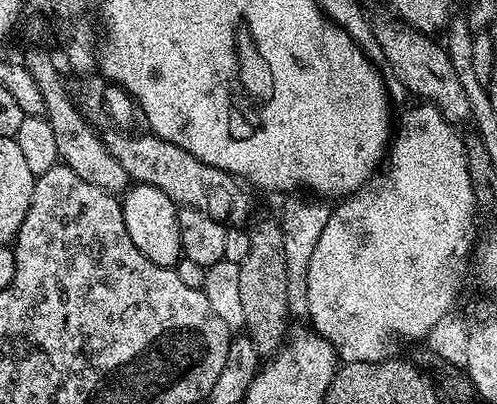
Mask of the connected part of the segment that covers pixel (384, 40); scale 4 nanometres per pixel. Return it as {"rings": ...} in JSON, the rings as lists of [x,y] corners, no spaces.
{"rings":[[[404,22],[397,24],[381,24],[377,28],[377,44],[389,63],[391,76],[403,84],[409,94],[422,101],[433,104],[447,117],[449,123],[461,126],[464,120],[471,117],[471,102],[467,98],[467,90],[459,83],[459,74],[455,74],[455,66],[447,54],[444,43],[437,44],[432,35]]]}

